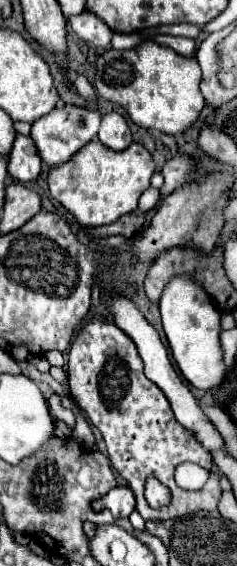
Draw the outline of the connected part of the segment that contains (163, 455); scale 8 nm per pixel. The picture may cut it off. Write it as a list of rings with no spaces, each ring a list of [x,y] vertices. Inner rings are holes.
[[[95,318],[87,322],[69,350],[69,386],[75,404],[87,414],[89,422],[103,434],[109,460],[115,470],[129,482],[136,499],[136,510],[145,520],[169,520],[191,514],[195,510],[215,510],[221,496],[219,476],[211,474],[207,484],[197,492],[177,488],[173,470],[181,462],[195,462],[207,470],[213,468],[209,452],[189,434],[173,416],[163,392],[143,374],[143,362],[131,338],[127,338],[113,322]],[[153,476],[171,490],[169,506],[151,510],[143,490],[145,480]]]

